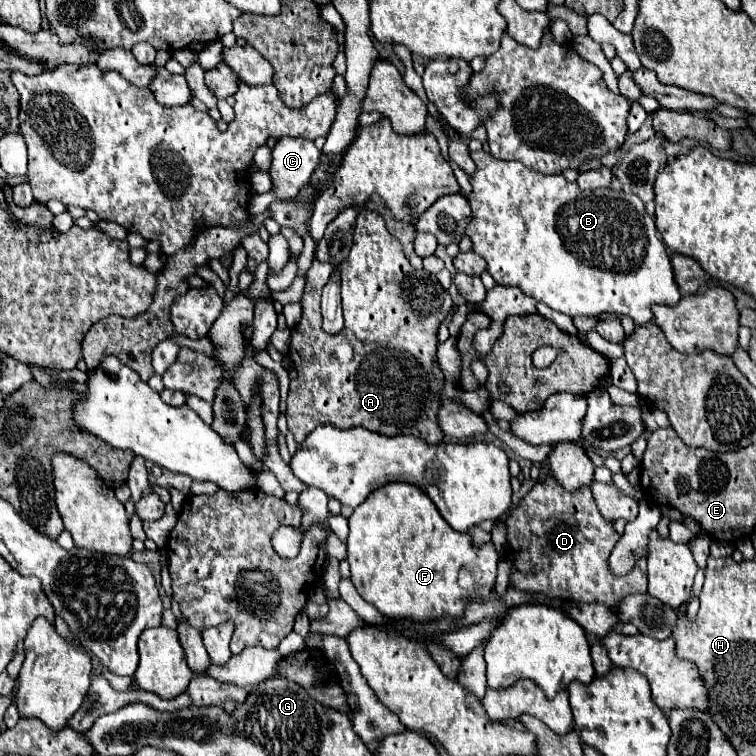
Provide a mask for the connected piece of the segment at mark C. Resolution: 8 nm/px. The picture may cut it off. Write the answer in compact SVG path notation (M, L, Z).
M280 138L272 150L270 176L280 196L298 196L320 162L320 150L304 138Z

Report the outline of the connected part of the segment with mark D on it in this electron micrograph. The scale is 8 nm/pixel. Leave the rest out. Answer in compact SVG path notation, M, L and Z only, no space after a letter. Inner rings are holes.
M548 476L546 480L536 482L506 520L508 548L504 556L512 560L510 584L518 590L542 592L552 598L600 602L614 608L618 600L628 594L646 592L646 560L640 560L636 570L626 576L616 577L608 572L606 560L618 538L612 524L600 516L590 488L566 492Z

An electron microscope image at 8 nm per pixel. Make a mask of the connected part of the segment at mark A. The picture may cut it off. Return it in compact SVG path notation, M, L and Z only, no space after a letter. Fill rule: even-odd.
M360 208L354 228L354 246L350 256L340 264L342 276L342 310L344 310L344 328L338 334L328 334L322 330L322 314L320 314L320 296L322 288L332 274L332 266L324 262L312 262L306 272L306 288L300 300L302 304L302 320L292 328L292 344L288 350L288 358L298 370L298 378L290 382L288 392L288 428L296 436L296 442L304 440L308 432L312 432L318 424L332 422L340 428L362 426L366 430L384 434L384 436L416 436L426 444L444 442L444 432L438 424L438 410L442 406L442 390L444 390L444 374L438 366L436 348L438 348L438 326L446 318L452 308L452 298L438 284L438 280L428 272L416 272L404 252L402 244L388 234L384 220L378 212ZM338 344L352 346L352 358L342 362L336 356Z

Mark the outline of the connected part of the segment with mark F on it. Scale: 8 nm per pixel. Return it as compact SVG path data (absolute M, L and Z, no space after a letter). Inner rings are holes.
M386 484L378 492L372 492L364 504L360 504L350 516L350 536L348 536L348 562L352 572L352 582L356 590L376 606L390 620L412 620L412 622L432 622L444 616L454 620L464 618L466 606L472 602L486 602L496 584L498 572L498 552L494 542L486 542L476 548L470 542L468 532L452 532L446 520L436 512L432 500L428 500L426 492L412 484ZM464 566L472 566L476 572L482 572L482 580L474 584L470 590L462 590L458 584L458 574Z

